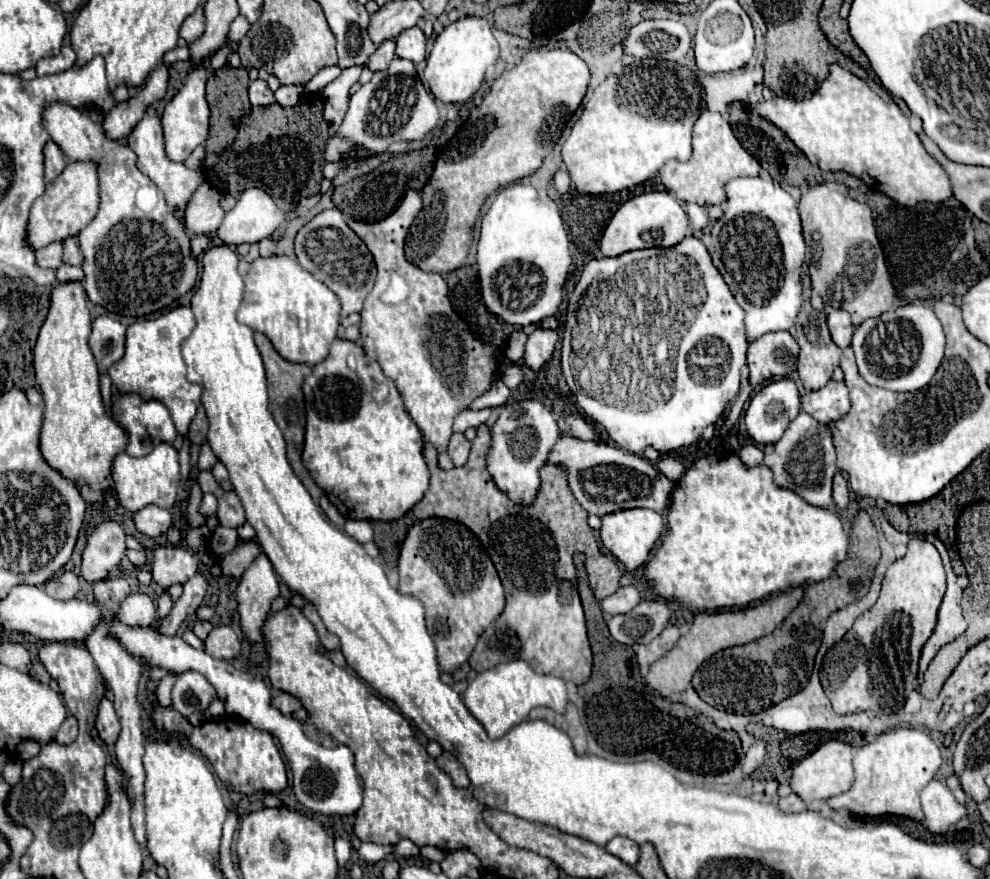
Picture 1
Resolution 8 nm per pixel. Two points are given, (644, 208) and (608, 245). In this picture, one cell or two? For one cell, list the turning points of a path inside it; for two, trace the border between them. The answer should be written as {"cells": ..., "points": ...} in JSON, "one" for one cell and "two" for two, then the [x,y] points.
{"cells":"one","points":[[629,230]]}

